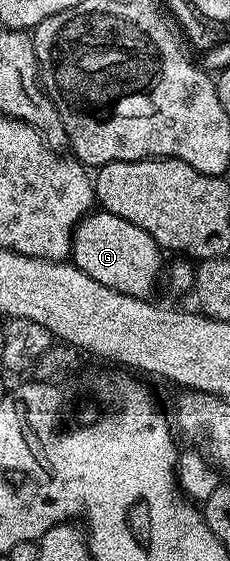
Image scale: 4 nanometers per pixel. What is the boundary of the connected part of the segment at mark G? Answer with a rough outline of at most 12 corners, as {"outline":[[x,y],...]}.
{"outline":[[89,212],[71,263],[94,282],[148,298],[160,245],[134,222]]}

